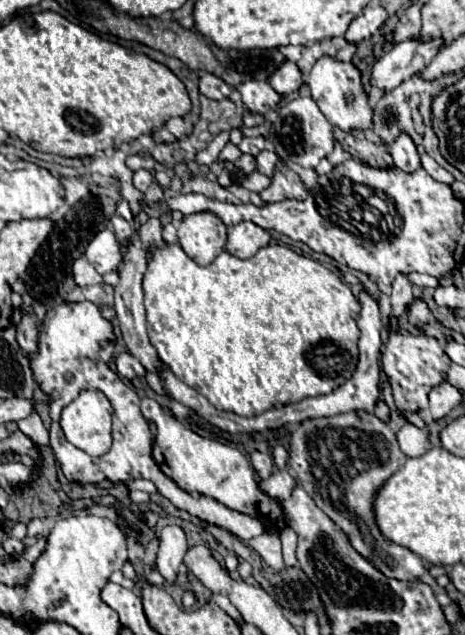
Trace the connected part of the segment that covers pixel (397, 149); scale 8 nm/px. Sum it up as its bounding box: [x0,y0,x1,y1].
[391,135,421,173]

